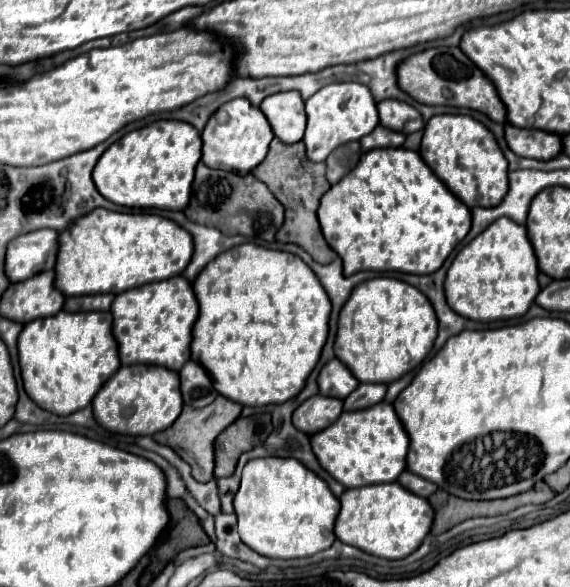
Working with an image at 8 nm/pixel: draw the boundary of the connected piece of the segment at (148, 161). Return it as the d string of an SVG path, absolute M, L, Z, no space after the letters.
M157 120L111 144L93 170L97 190L127 208L183 210L189 202L195 166L201 160L201 136L189 122Z

